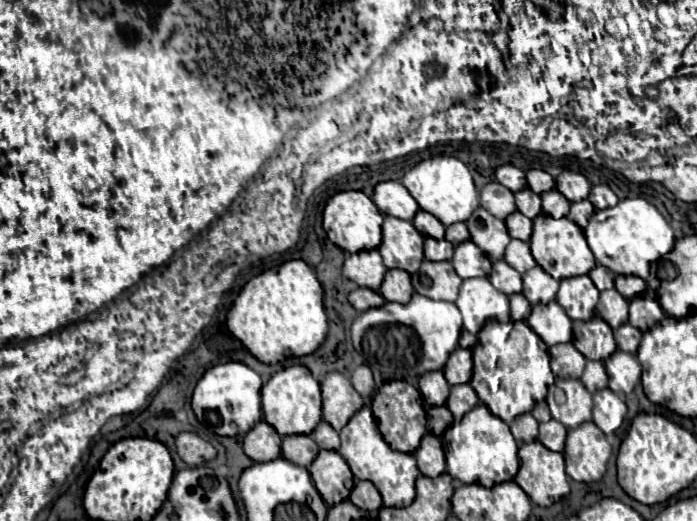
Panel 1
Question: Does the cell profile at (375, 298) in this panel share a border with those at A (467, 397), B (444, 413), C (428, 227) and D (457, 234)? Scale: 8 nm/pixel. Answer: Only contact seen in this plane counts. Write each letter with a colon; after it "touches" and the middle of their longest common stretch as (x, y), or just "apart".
A: apart
B: apart
C: apart
D: apart

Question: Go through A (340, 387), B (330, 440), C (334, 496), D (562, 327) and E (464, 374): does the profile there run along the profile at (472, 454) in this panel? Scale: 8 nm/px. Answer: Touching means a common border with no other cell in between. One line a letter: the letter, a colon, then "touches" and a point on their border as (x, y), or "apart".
A: apart
B: apart
C: apart
D: apart
E: apart

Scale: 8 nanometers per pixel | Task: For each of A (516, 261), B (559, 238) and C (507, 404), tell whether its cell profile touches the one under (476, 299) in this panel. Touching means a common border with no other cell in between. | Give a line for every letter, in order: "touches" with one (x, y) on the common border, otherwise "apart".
A: apart
B: apart
C: touches (495, 320)

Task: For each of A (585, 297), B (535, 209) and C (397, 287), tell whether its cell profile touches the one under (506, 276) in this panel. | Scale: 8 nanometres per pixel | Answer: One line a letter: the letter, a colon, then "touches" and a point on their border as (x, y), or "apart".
A: apart
B: apart
C: apart

